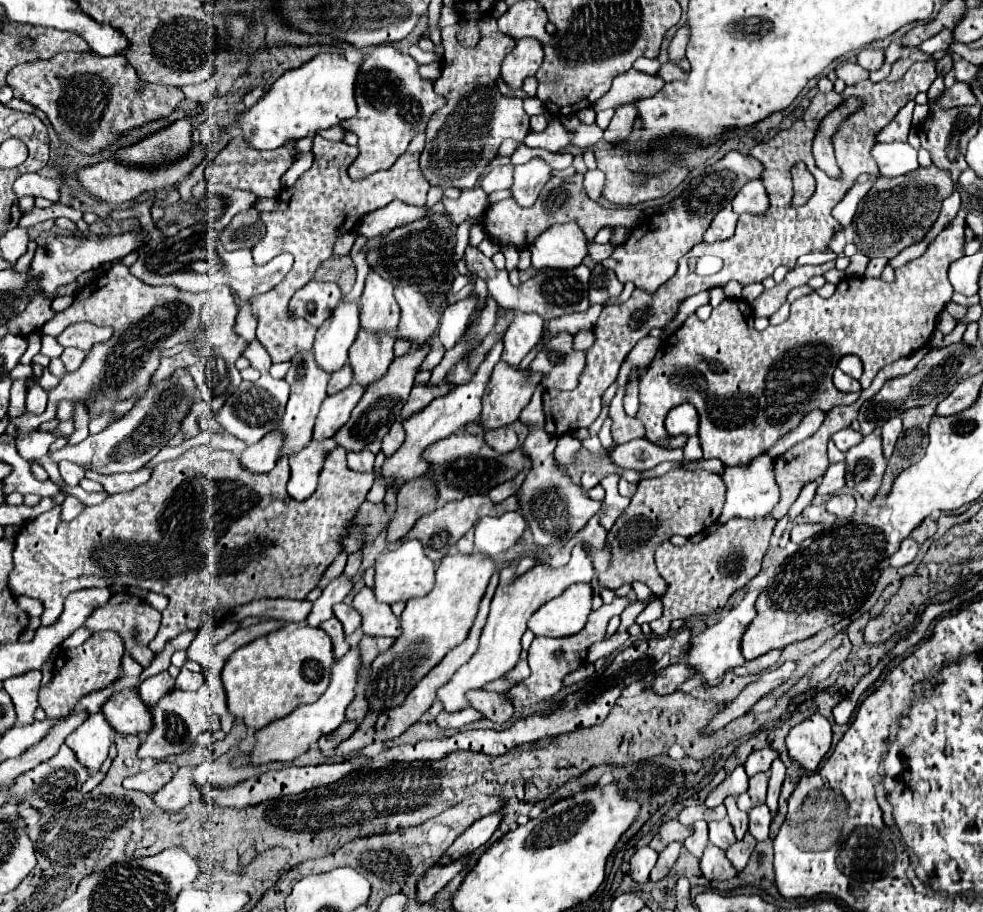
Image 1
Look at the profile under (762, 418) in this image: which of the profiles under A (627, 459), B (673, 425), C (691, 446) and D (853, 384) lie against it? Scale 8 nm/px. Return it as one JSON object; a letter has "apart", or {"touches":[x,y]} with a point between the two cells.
{"A":{"touches":[650,440]},"B":{"touches":[694,408]},"C":{"touches":[700,445]},"D":{"touches":[837,388]}}

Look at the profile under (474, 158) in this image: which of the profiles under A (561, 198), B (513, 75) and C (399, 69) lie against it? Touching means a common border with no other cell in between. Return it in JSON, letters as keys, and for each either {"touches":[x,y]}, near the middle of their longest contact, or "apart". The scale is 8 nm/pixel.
{"A":"apart","B":{"touches":[503,58]},"C":{"touches":[437,108]}}

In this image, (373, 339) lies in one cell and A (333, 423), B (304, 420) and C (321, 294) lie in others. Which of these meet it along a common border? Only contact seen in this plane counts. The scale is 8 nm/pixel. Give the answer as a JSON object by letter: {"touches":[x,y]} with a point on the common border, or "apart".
{"A":{"touches":[359,382]},"B":"apart","C":"apart"}

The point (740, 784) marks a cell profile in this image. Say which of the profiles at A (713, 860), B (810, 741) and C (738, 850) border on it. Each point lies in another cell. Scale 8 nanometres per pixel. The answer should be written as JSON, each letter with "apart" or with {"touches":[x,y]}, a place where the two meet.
{"A":"apart","B":"apart","C":"apart"}

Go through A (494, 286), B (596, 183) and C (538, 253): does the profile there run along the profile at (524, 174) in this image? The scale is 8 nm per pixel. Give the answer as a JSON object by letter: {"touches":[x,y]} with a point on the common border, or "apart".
{"A":"apart","B":"apart","C":"apart"}

